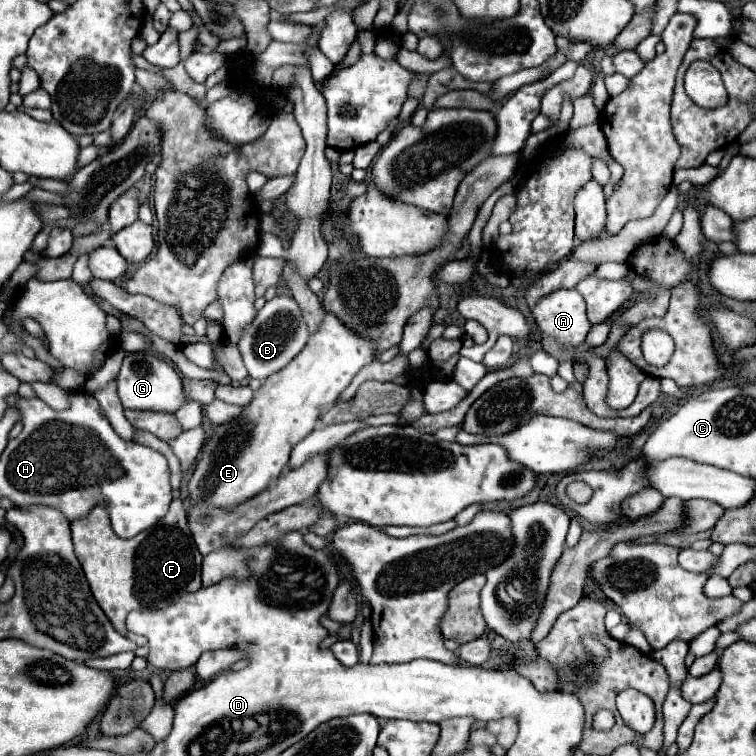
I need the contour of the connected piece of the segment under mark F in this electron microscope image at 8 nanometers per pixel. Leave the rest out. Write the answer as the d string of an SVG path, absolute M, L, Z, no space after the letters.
M183 500L171 502L169 514L157 526L137 534L135 538L119 538L109 522L105 504L99 504L83 518L71 522L75 554L83 566L91 592L115 630L127 636L125 618L131 610L145 610L149 606L169 606L177 598L197 592L201 588L201 554L195 546L187 524L187 510Z

